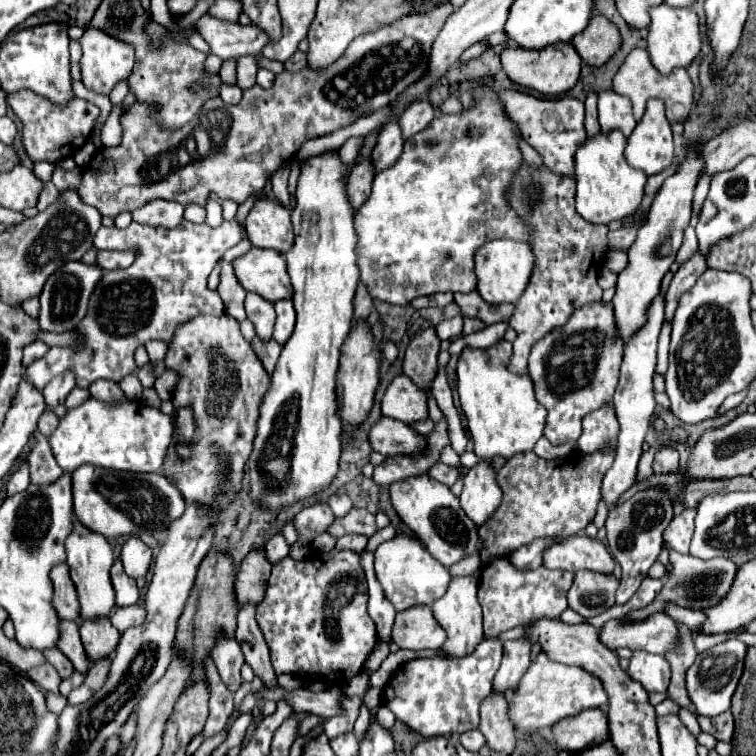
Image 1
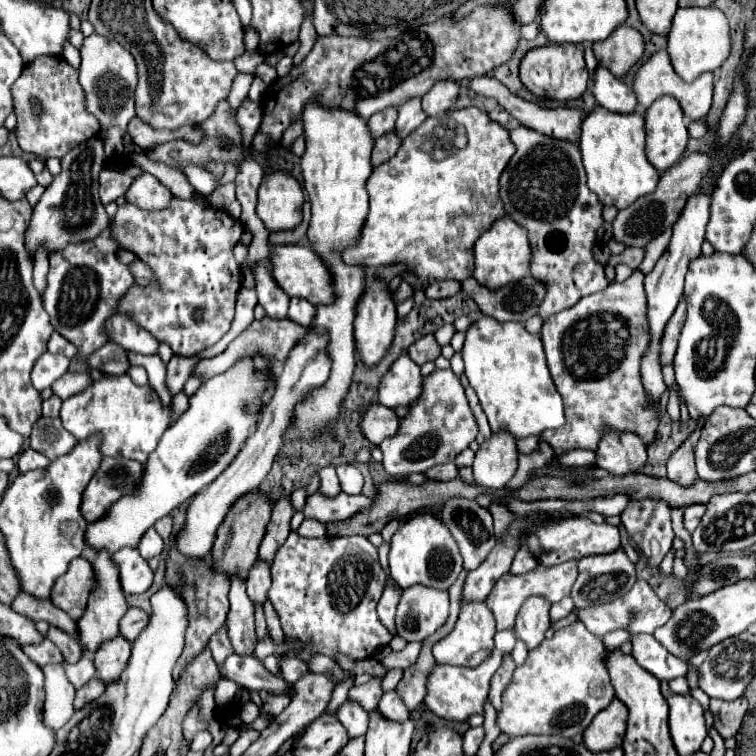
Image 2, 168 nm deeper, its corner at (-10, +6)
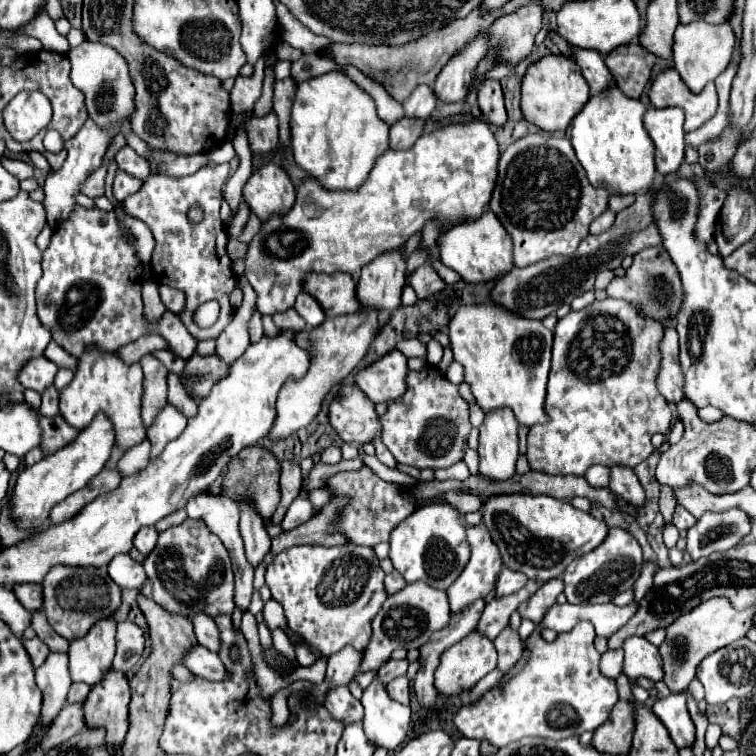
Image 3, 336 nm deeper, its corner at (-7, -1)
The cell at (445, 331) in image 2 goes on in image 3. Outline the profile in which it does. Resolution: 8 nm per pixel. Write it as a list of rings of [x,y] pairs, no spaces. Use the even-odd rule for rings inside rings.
[[[430,339],[430,343],[426,345],[428,347],[428,355],[426,355],[426,361],[432,363],[432,365],[438,365],[440,359],[442,359],[442,345],[436,341],[436,339]]]

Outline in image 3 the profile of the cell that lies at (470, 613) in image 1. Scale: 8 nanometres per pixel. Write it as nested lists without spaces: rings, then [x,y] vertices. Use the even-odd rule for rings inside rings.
[[[472,631],[460,643],[454,643],[452,647],[448,647],[448,651],[442,653],[440,665],[436,669],[434,687],[444,695],[462,695],[468,693],[484,675],[488,675],[494,669],[496,669],[496,649],[492,641],[480,635],[478,631]]]

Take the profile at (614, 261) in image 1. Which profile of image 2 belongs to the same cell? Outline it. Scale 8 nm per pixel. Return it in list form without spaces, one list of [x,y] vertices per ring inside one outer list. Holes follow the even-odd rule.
[[[633,270],[633,274],[621,284],[609,284],[603,292],[585,296],[573,308],[567,308],[547,320],[541,328],[541,340],[547,356],[549,372],[555,380],[555,386],[565,404],[565,424],[555,430],[547,430],[541,438],[551,444],[555,454],[565,454],[573,448],[597,450],[597,442],[601,438],[603,426],[611,426],[617,430],[631,430],[643,438],[645,444],[655,440],[655,428],[659,424],[657,406],[651,408],[645,400],[639,362],[649,344],[649,328],[647,328],[647,298],[643,290],[643,274],[641,270]]]

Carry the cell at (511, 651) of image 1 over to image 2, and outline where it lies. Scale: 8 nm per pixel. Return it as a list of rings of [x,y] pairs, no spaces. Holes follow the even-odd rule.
[[[529,598],[519,610],[515,622],[515,638],[523,640],[527,644],[527,650],[533,650],[543,642],[545,632],[551,626],[549,608],[551,604],[543,598]]]

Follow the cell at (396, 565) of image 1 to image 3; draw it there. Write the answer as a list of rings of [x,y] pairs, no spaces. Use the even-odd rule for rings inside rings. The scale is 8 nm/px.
[[[424,503],[392,529],[390,559],[394,563],[394,569],[402,573],[406,583],[424,581],[430,587],[448,589],[458,579],[460,571],[464,571],[470,559],[462,513],[450,503]]]

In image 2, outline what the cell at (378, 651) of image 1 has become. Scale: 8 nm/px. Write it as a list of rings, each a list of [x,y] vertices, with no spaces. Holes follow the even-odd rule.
[[[389,578],[389,584],[385,586],[385,592],[379,600],[379,606],[377,606],[377,612],[379,612],[379,620],[381,624],[395,636],[395,608],[399,604],[399,598],[401,598],[401,588]]]

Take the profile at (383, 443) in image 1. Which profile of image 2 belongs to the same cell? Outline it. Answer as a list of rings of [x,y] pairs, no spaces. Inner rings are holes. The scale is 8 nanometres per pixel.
[[[373,404],[365,410],[361,428],[369,442],[381,444],[385,438],[391,438],[399,432],[399,416],[395,414],[395,410],[383,404]]]

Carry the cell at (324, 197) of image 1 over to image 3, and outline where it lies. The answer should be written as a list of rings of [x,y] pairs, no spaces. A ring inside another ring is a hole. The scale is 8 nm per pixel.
[[[330,71],[296,85],[290,113],[290,147],[296,163],[310,177],[316,177],[326,189],[358,189],[372,171],[376,157],[388,149],[388,131],[390,125],[378,117],[374,99],[346,73]]]

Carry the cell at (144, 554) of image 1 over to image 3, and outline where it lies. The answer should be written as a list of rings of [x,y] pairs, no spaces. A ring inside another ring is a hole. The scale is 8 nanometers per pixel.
[[[142,527],[134,537],[134,547],[140,553],[148,555],[156,547],[156,537],[158,537],[158,531],[154,527]]]

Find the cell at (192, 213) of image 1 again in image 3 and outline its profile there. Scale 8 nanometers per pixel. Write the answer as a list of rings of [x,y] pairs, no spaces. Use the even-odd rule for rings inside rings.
[[[122,147],[118,153],[116,153],[116,162],[118,167],[124,167],[130,175],[136,175],[138,179],[148,179],[148,163],[144,157],[140,157],[134,149],[130,147]]]

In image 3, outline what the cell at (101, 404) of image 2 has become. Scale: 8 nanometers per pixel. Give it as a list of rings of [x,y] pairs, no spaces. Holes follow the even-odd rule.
[[[86,347],[78,359],[78,367],[72,383],[60,391],[60,415],[76,429],[88,427],[98,411],[104,411],[116,429],[116,445],[124,451],[146,439],[146,429],[140,419],[142,409],[142,367],[138,363],[126,365],[118,353],[102,351],[100,347]]]

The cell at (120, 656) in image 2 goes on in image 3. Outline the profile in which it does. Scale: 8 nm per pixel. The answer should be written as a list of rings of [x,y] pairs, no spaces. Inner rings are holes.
[[[114,669],[92,687],[84,701],[84,723],[86,727],[106,729],[106,745],[110,753],[118,749],[128,731],[128,703],[128,679]]]

